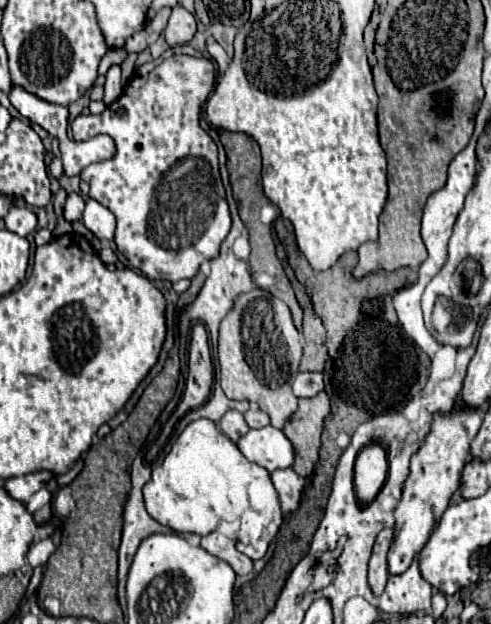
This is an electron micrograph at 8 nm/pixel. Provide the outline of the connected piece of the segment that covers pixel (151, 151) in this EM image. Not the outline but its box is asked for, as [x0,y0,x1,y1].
[71,55,231,281]

